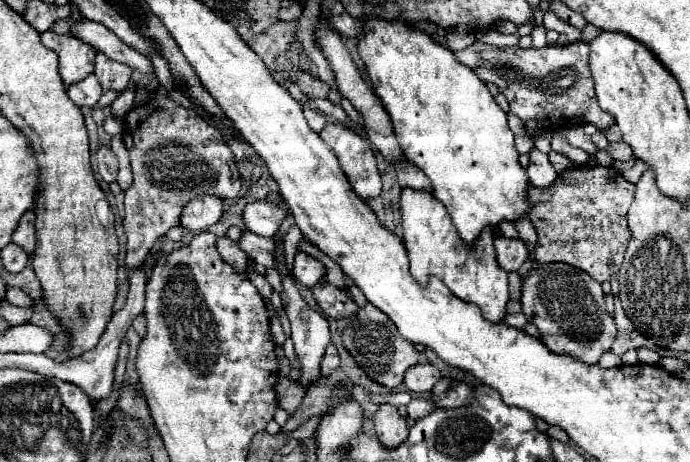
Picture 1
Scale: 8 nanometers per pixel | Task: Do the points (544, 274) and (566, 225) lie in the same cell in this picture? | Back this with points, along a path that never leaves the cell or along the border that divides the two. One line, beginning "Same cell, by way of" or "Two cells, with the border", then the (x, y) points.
Two cells, with the border (536, 263), (567, 263), (588, 273), (590, 277), (593, 277), (601, 284)

